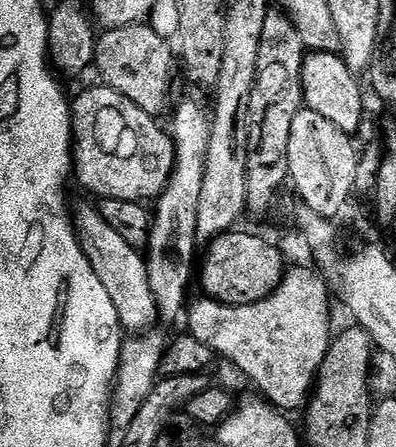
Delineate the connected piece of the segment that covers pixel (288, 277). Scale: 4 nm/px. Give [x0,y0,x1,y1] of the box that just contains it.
[188,267,332,412]

